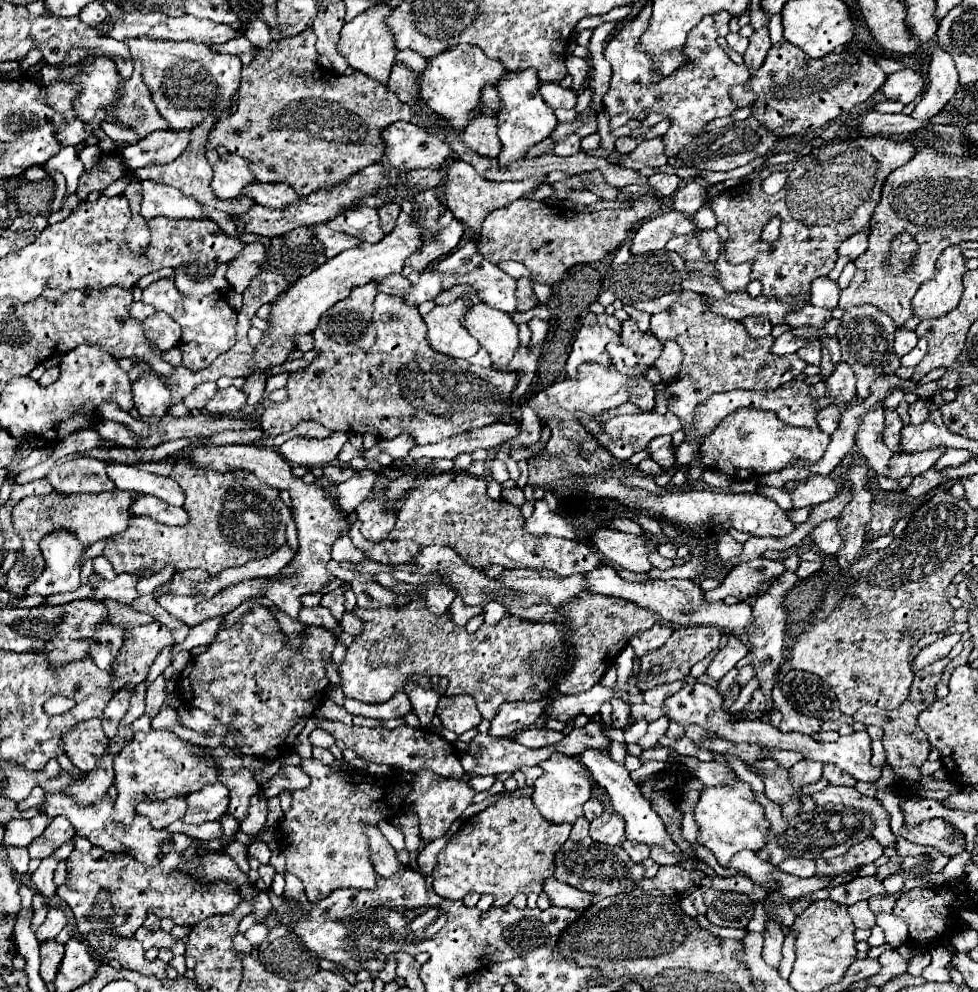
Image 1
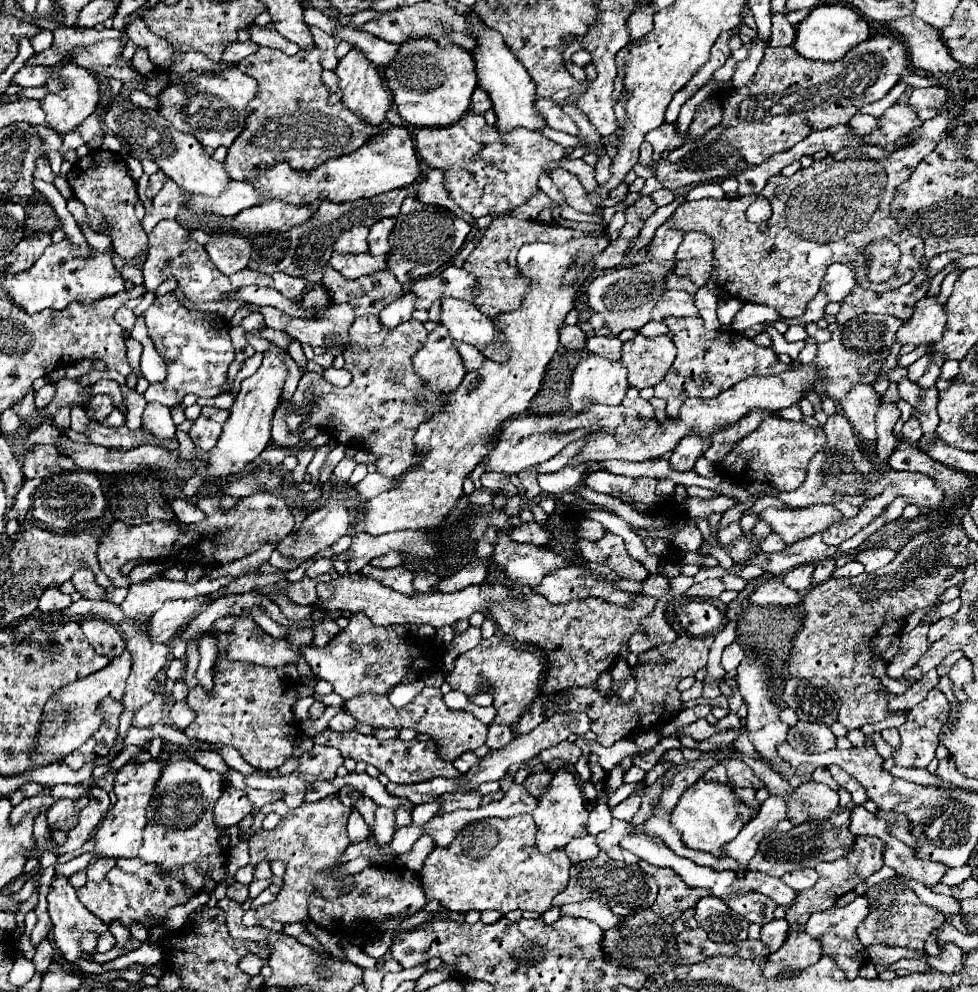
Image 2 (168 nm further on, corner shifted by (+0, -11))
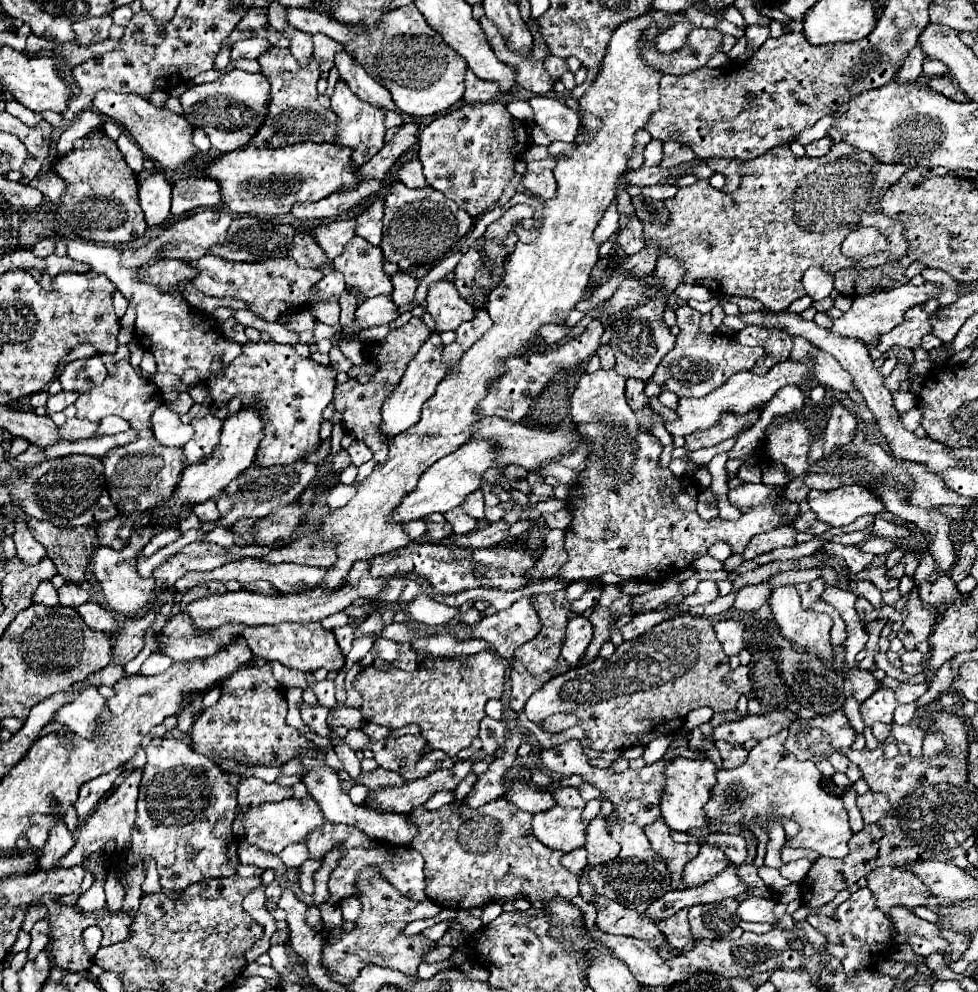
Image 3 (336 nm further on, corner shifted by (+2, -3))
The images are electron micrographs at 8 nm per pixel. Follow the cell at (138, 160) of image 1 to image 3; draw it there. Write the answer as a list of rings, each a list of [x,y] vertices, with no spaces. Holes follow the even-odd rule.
[[[158,172],[148,180],[140,180],[140,206],[146,214],[148,228],[160,226],[170,214],[170,190],[172,186]]]

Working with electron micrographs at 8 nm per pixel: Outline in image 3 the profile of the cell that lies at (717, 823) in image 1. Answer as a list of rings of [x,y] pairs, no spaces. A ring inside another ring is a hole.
[[[674,758],[672,762],[666,764],[664,778],[666,778],[666,786],[662,790],[660,810],[662,810],[662,818],[666,820],[666,824],[672,830],[678,830],[678,832],[686,832],[688,828],[708,826],[706,824],[708,822],[706,820],[706,814],[702,812],[702,808],[710,800],[710,790],[716,784],[716,778],[714,778],[714,762],[708,760],[708,758],[704,758],[704,760]]]

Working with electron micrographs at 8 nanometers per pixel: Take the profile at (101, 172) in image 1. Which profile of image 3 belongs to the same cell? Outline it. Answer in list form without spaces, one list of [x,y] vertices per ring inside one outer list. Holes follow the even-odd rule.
[[[90,132],[84,138],[84,146],[56,158],[52,170],[56,170],[66,184],[66,194],[56,212],[60,214],[60,220],[72,228],[74,236],[118,244],[138,240],[144,234],[146,222],[138,202],[138,178],[124,162],[116,142],[104,132]]]

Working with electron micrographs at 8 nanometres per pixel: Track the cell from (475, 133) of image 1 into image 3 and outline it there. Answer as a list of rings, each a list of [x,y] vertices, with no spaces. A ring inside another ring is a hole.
[[[486,102],[464,104],[458,110],[434,118],[420,132],[418,156],[424,166],[426,182],[476,218],[498,202],[504,186],[514,176],[514,164],[522,158],[526,148],[526,126],[516,120],[504,104]],[[466,180],[478,182],[482,188],[466,188]]]

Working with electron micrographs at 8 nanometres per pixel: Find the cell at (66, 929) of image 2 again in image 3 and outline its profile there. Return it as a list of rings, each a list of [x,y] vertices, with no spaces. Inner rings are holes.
[[[52,812],[52,816],[56,818],[56,826],[50,830],[50,836],[42,848],[42,870],[50,870],[72,846],[74,846],[74,836],[68,832],[62,814],[60,812]]]

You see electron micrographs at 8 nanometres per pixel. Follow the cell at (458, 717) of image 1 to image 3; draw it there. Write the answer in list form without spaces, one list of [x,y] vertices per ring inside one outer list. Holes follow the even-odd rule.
[[[480,652],[464,660],[434,658],[432,668],[418,666],[414,672],[404,672],[398,668],[382,672],[370,666],[358,674],[354,686],[364,700],[360,712],[366,722],[388,728],[416,724],[420,726],[420,734],[426,738],[426,752],[442,750],[448,756],[456,756],[478,736],[478,724],[486,716],[486,702],[492,698],[502,698],[504,674],[506,666],[494,652]]]

